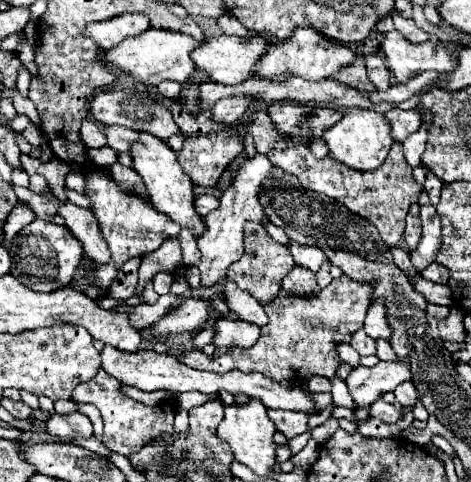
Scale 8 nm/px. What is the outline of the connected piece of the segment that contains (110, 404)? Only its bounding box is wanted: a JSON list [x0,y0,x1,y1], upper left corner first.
[73,369,177,455]

